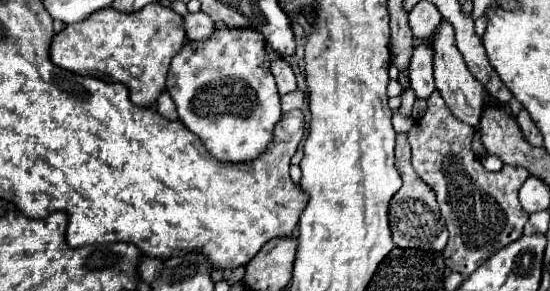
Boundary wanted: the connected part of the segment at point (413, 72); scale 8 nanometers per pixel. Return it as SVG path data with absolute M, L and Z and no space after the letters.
M422 39L410 61L410 87L418 99L428 99L428 95L436 89L432 87L432 47L428 39Z

